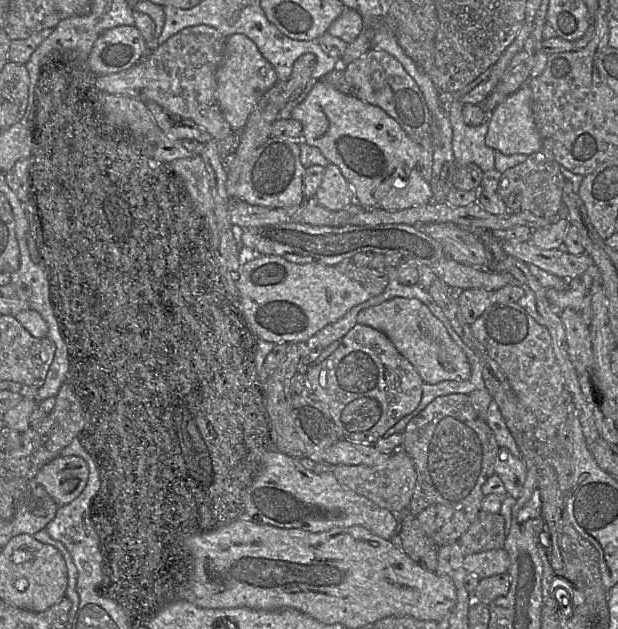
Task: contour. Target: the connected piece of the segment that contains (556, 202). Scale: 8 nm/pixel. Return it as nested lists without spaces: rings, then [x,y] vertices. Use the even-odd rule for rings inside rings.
[[[541,148],[529,155],[525,162],[505,170],[500,178],[497,195],[506,201],[511,192],[521,193],[521,210],[549,220],[557,218],[563,203],[562,194],[566,179],[560,171],[560,164],[551,151]]]

